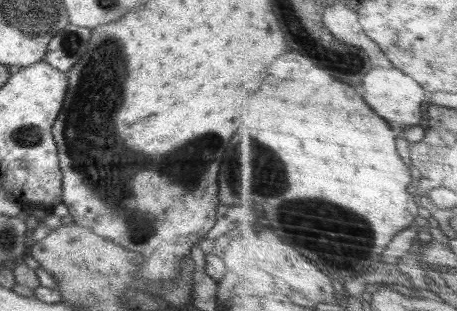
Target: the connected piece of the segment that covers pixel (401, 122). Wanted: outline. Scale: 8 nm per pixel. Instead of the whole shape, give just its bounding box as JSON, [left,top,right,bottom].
[364,66,429,128]

